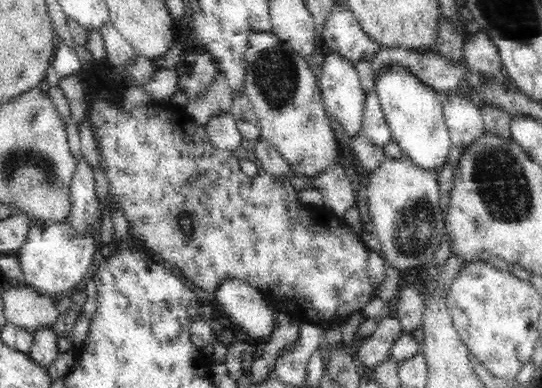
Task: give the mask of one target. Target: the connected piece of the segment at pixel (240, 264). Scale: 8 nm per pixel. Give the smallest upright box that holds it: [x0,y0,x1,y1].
[81,56,376,327]

